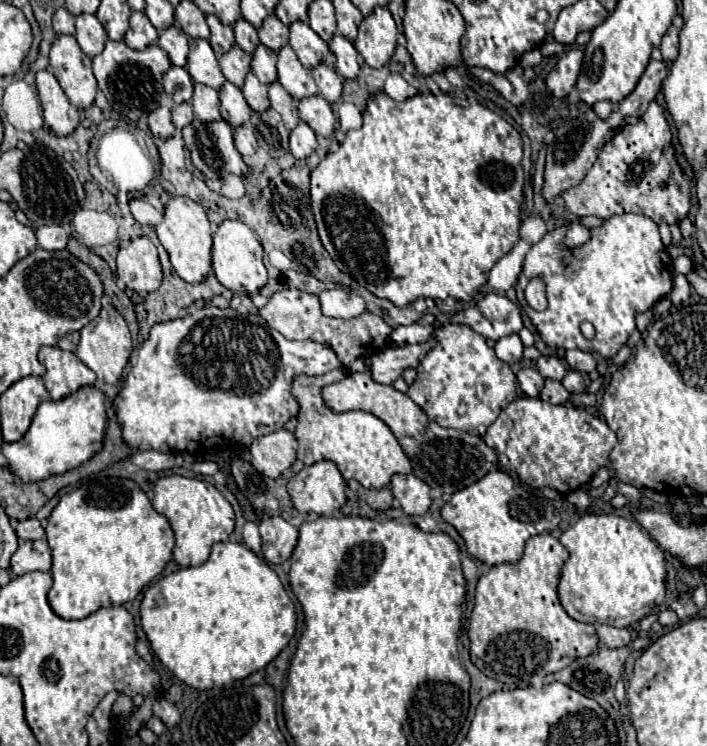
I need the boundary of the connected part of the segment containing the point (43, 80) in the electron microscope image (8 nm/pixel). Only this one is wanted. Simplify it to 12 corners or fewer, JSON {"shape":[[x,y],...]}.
{"shape":[[51,70],[37,72],[45,130],[69,136],[79,110]]}

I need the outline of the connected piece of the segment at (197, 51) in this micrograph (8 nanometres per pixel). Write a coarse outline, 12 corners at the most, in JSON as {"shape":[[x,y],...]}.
{"shape":[[189,40],[187,72],[219,90],[225,76],[207,40]]}

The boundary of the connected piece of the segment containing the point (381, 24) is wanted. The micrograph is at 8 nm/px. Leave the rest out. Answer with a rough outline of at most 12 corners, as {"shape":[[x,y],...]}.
{"shape":[[387,8],[361,22],[353,44],[371,68],[383,68],[397,44]]}

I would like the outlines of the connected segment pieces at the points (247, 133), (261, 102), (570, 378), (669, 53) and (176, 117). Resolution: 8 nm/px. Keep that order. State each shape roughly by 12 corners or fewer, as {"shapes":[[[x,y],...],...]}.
{"shapes":[[[235,128],[235,146],[243,158],[255,152],[253,128]],[[249,72],[243,96],[255,112],[269,108],[267,86]],[[575,370],[565,374],[563,386],[571,394],[585,392],[585,382]],[[679,30],[665,32],[659,50],[665,62],[679,54]],[[189,102],[175,106],[173,124],[179,130],[191,124],[195,114]]]}

